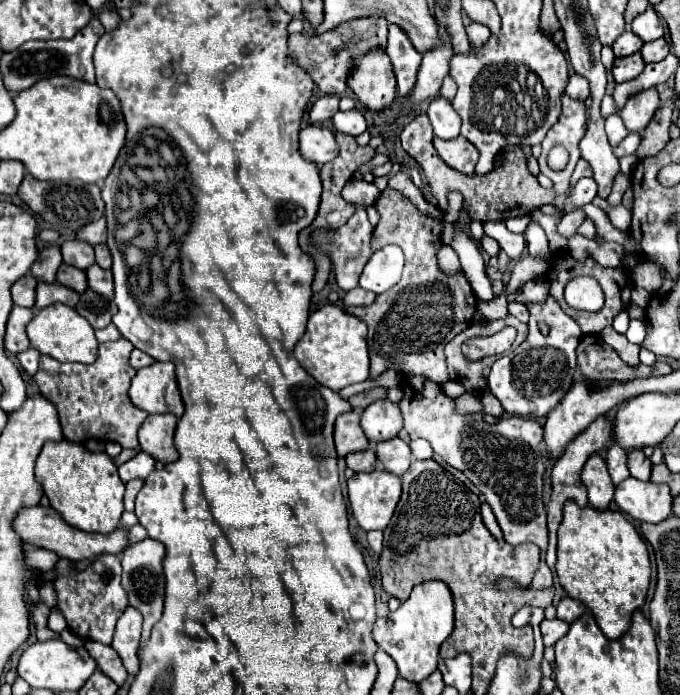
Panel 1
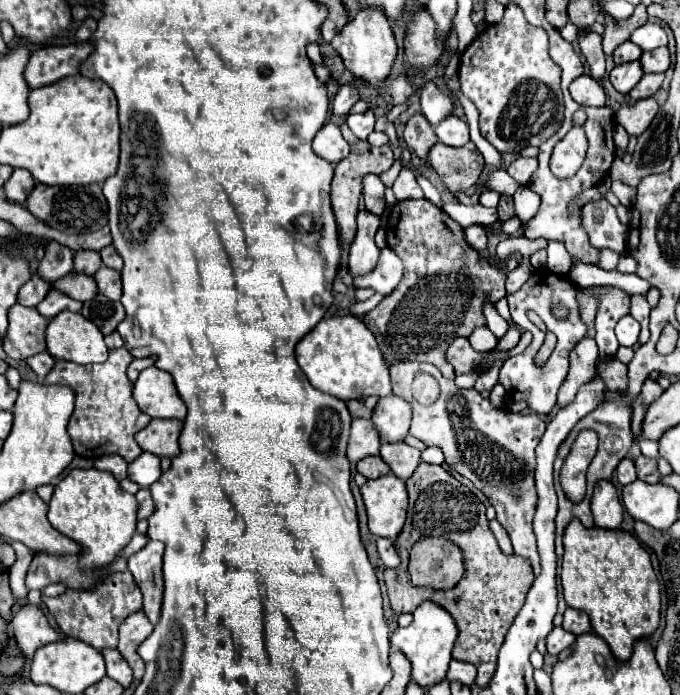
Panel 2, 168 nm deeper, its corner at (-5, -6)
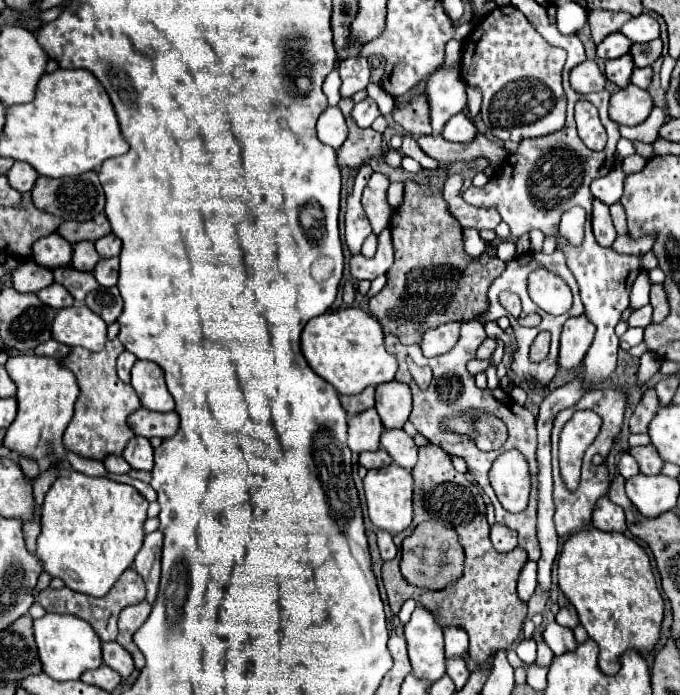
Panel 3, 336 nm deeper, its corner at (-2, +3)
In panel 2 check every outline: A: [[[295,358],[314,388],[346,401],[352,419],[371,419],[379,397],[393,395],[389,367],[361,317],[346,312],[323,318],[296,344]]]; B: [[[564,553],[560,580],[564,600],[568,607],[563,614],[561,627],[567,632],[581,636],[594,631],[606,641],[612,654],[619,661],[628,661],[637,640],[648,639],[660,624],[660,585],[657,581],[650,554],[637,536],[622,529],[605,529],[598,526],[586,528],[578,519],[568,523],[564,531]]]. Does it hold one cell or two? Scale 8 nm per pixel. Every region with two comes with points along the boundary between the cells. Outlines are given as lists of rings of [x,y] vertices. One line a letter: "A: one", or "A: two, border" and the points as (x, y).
A: two, border (378, 397), (371, 395), (355, 397), (346, 401)
B: two, border (568, 607), (582, 610), (588, 616), (592, 630)

